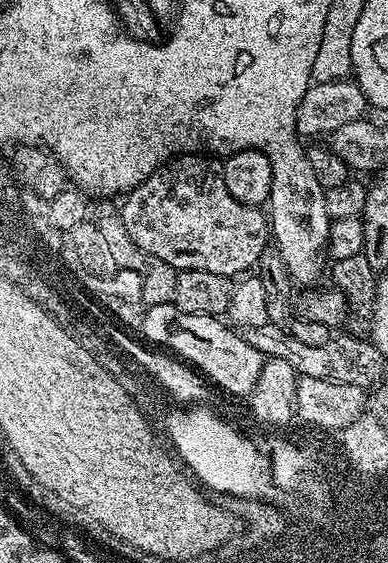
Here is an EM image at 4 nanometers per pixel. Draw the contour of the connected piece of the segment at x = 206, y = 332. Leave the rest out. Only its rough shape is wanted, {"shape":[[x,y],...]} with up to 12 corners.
{"shape":[[145,307],[147,343],[249,395],[264,357],[221,317]]}

